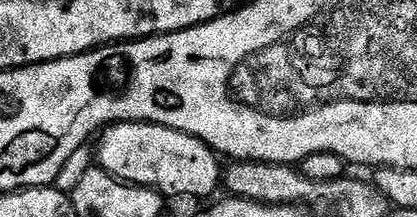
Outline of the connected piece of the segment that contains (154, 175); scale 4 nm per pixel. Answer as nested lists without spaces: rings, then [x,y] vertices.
[[[128,122],[113,124],[102,129],[98,140],[98,167],[125,184],[133,184],[140,188],[153,188],[167,198],[170,196],[211,196],[218,188],[219,190],[221,188],[220,157],[208,144],[201,142],[196,136],[190,136],[160,124],[132,124]]]

